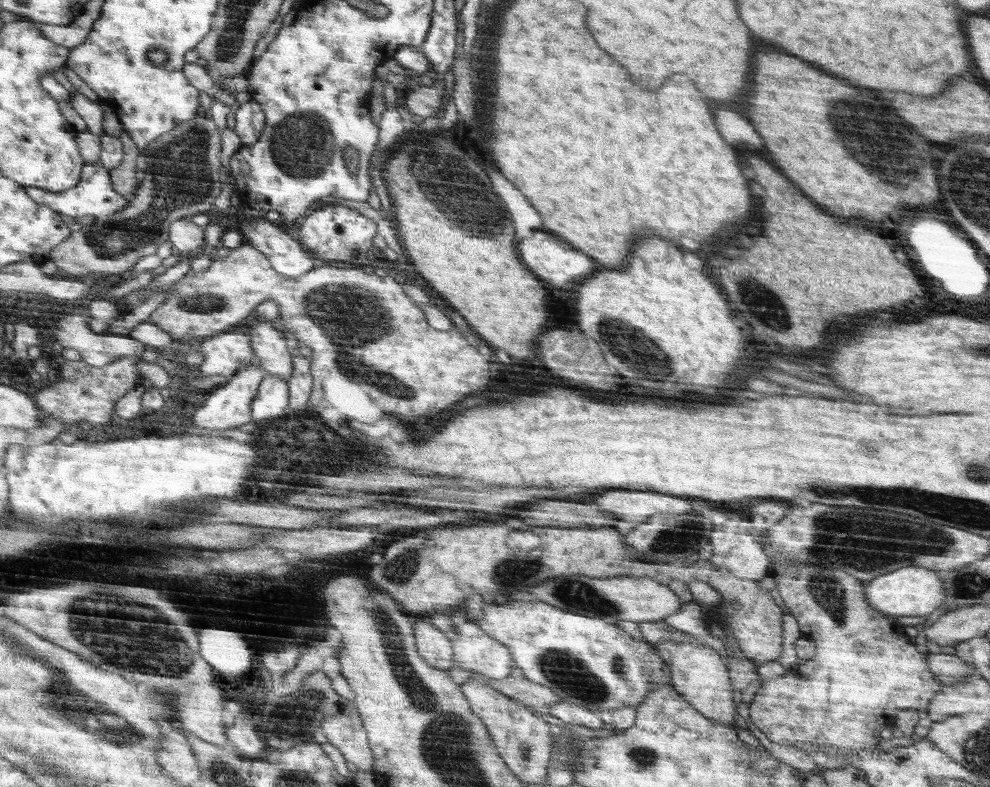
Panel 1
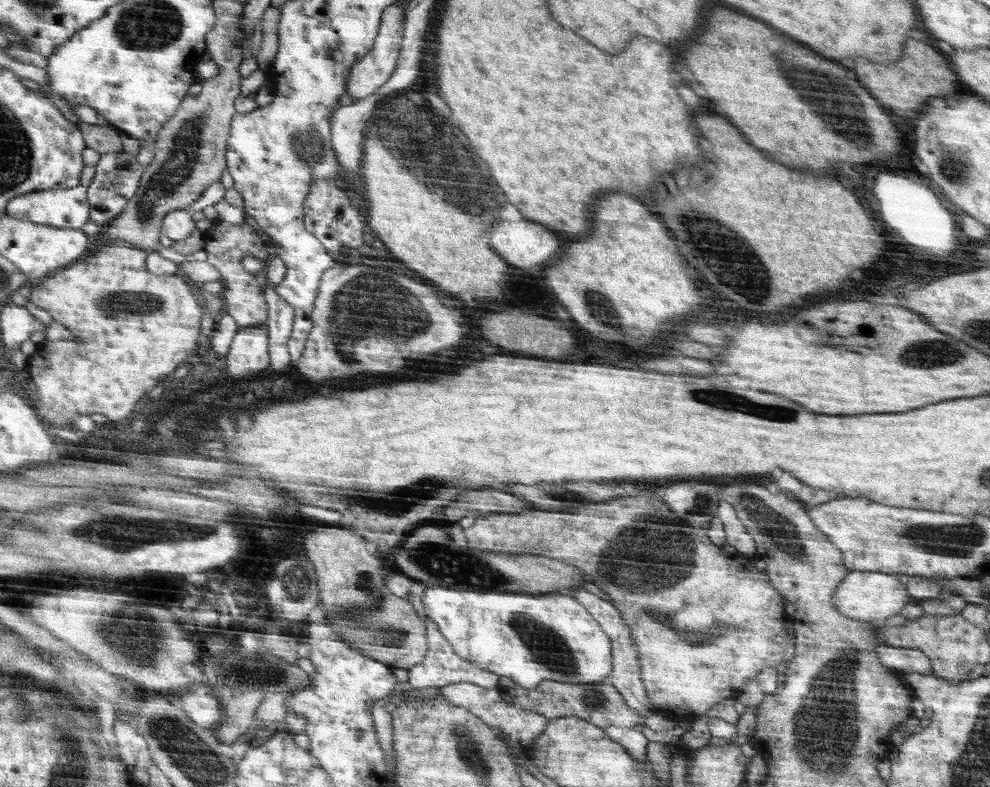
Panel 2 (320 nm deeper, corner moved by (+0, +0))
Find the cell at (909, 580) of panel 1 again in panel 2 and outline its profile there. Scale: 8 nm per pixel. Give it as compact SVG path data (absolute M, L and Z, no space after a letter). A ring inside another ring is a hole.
M849 571L833 594L834 608L840 614L872 623L883 622L895 614L900 614L902 606L908 602L914 602L914 598L908 596L904 584L896 575L876 571Z

